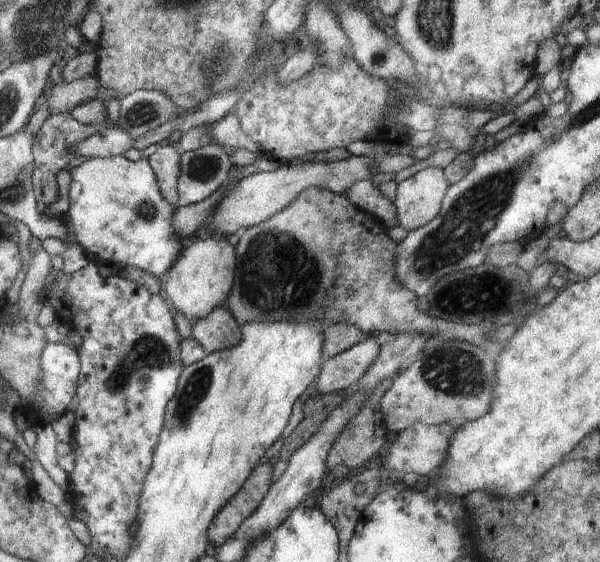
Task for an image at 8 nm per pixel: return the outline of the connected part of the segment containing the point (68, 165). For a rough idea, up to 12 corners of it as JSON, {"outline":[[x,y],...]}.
{"outline":[[52,113],[35,139],[34,189],[52,217],[57,175],[82,161],[78,146],[101,132],[74,113]]}

